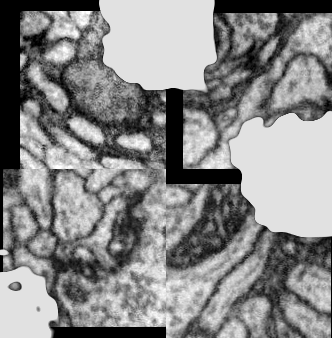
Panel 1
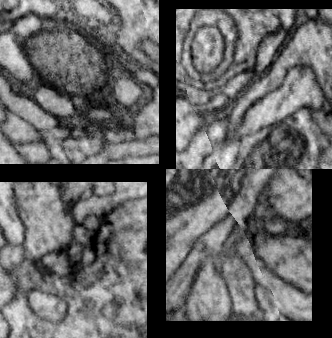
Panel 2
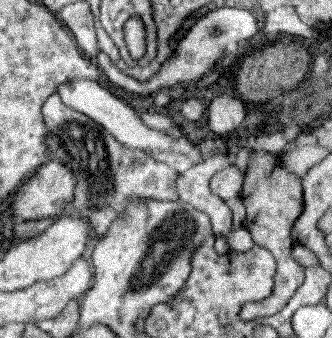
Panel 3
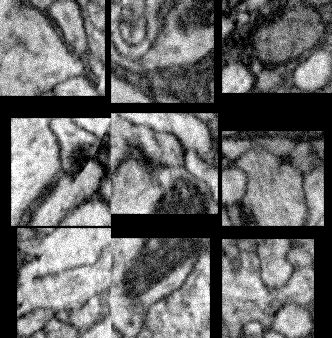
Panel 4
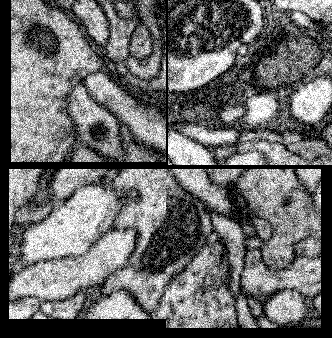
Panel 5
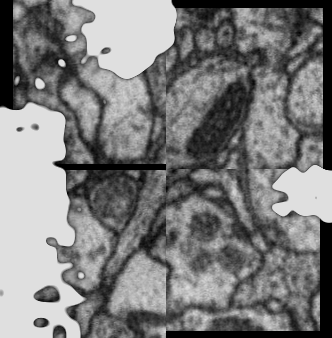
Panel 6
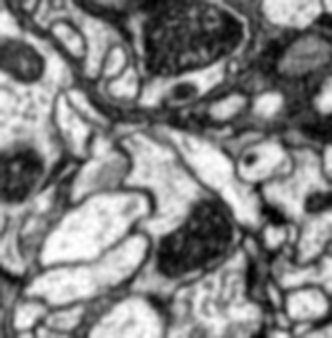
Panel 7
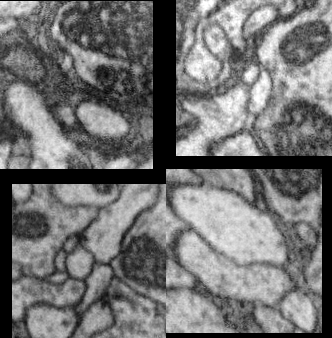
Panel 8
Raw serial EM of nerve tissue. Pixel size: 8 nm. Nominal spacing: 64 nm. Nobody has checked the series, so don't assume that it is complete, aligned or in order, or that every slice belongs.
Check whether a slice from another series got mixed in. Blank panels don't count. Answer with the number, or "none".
6

